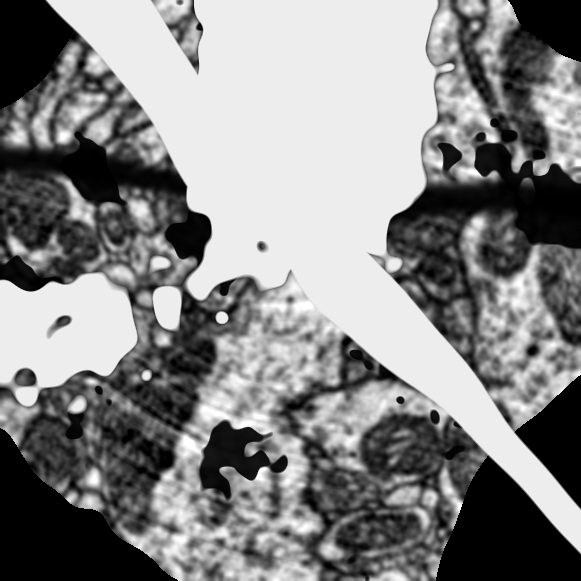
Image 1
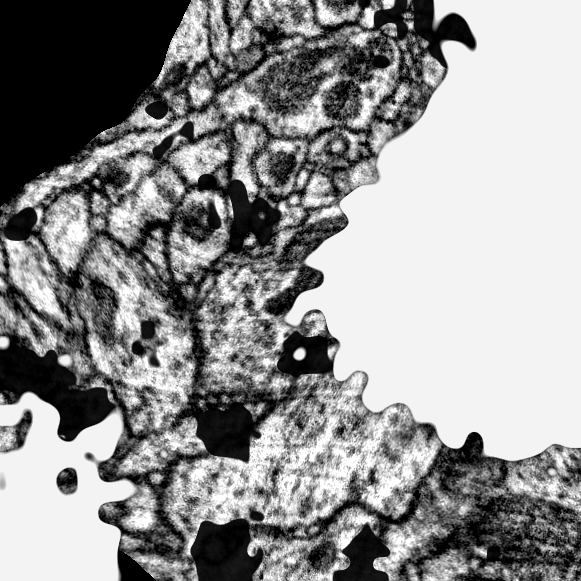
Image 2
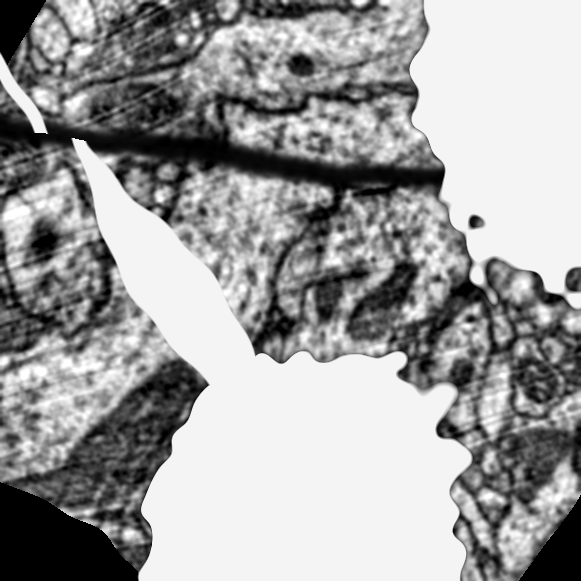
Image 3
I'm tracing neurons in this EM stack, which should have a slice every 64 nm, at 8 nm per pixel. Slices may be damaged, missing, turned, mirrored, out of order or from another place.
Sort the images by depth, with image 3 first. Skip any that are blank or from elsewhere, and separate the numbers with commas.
3, 2, 1

